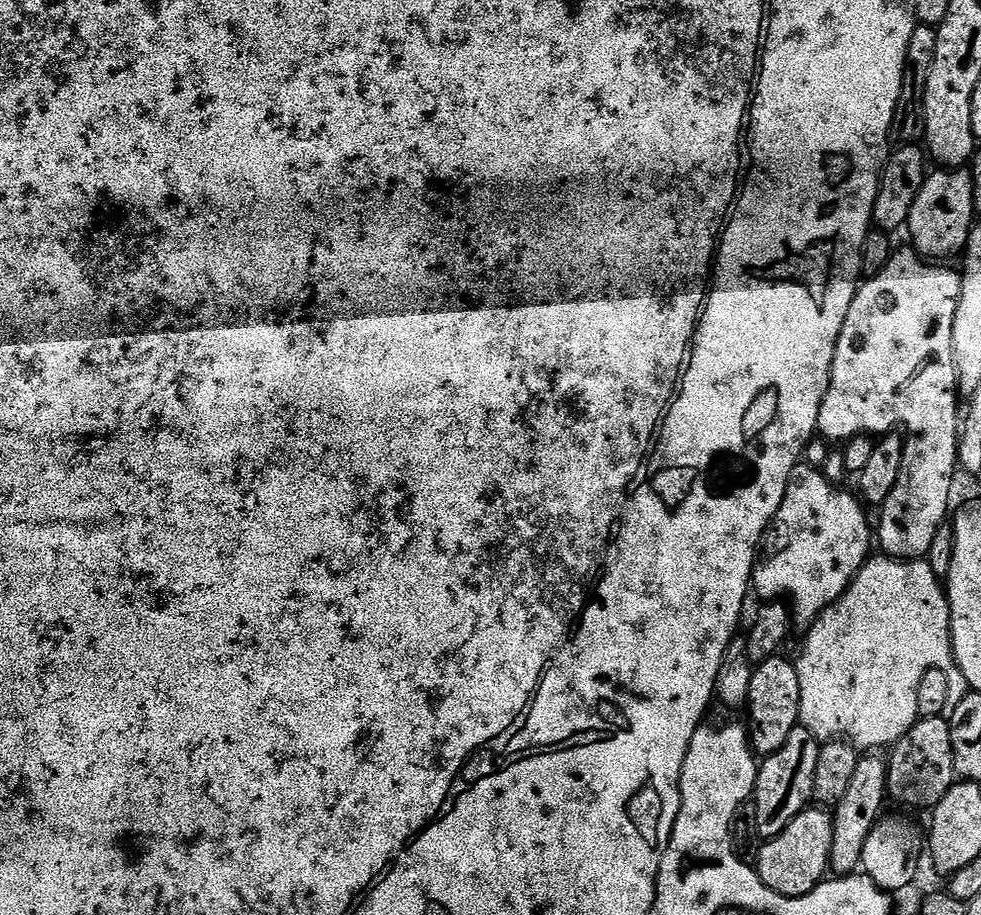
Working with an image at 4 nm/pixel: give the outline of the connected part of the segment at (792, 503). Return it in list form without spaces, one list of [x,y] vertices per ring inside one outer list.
[[[803,462],[796,465],[790,474],[782,506],[778,506],[776,516],[764,533],[758,549],[756,565],[752,567],[751,591],[756,592],[764,602],[785,600],[797,625],[810,626],[833,602],[840,599],[860,568],[870,559],[868,552],[874,548],[874,528],[868,525],[865,505],[859,495],[843,492],[843,487],[826,479],[823,471],[812,468]]]

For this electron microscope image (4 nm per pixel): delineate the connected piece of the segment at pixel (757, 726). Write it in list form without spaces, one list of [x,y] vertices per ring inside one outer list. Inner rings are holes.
[[[777,654],[753,667],[747,712],[752,719],[750,743],[757,757],[772,756],[786,746],[786,738],[790,738],[791,732],[802,720],[798,670],[791,659],[788,661],[784,654]]]

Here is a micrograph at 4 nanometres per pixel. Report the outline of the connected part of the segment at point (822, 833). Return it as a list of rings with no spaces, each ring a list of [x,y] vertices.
[[[804,807],[780,834],[761,843],[754,861],[756,873],[770,890],[783,896],[810,894],[829,875],[835,833],[834,816],[827,807]]]

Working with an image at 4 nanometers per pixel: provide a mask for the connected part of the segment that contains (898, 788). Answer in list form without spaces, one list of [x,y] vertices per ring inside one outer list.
[[[926,716],[917,720],[916,725],[894,745],[891,752],[892,757],[886,760],[889,801],[905,804],[908,808],[932,810],[957,783],[952,725],[942,716]]]

